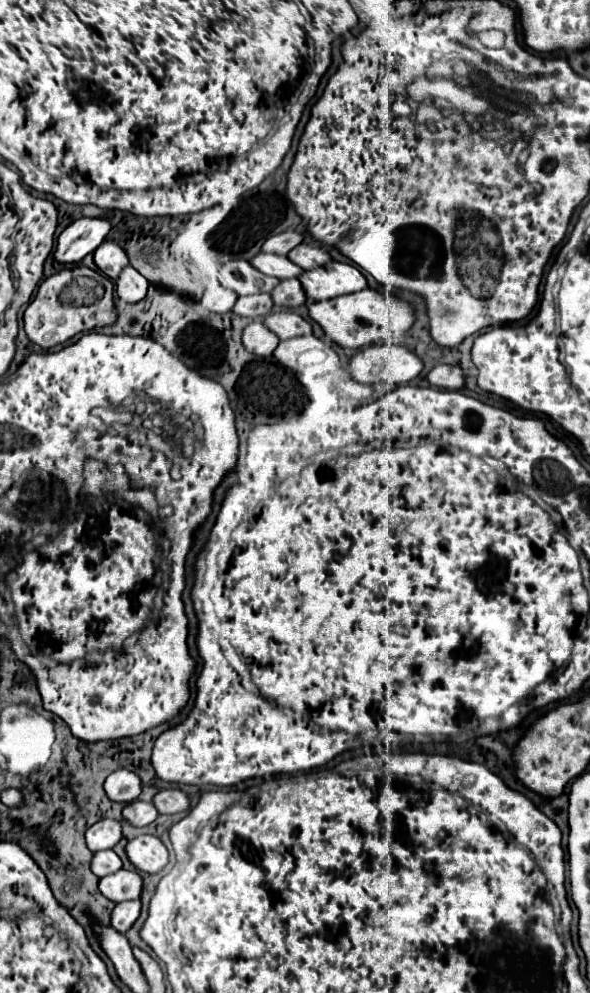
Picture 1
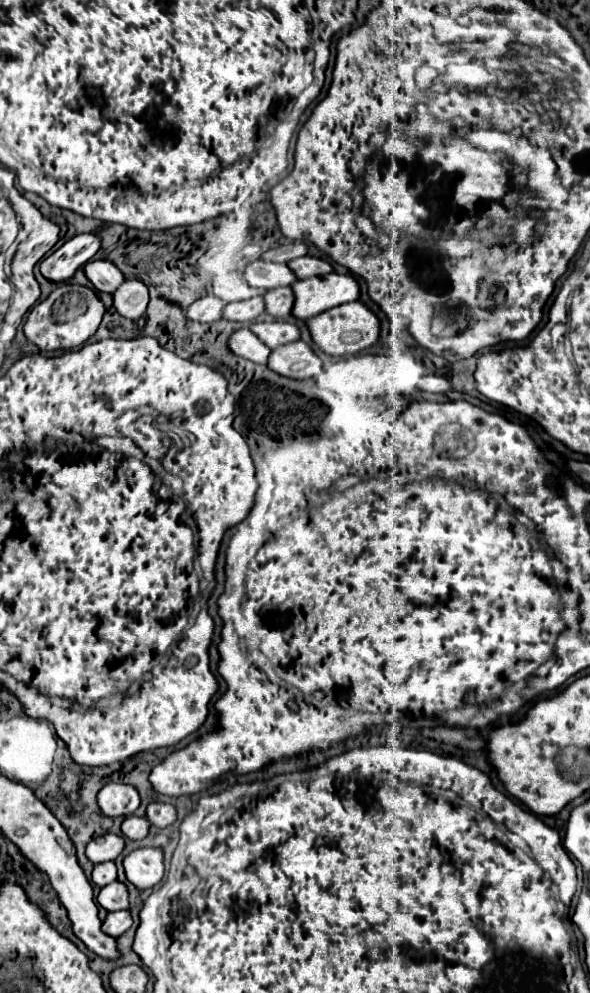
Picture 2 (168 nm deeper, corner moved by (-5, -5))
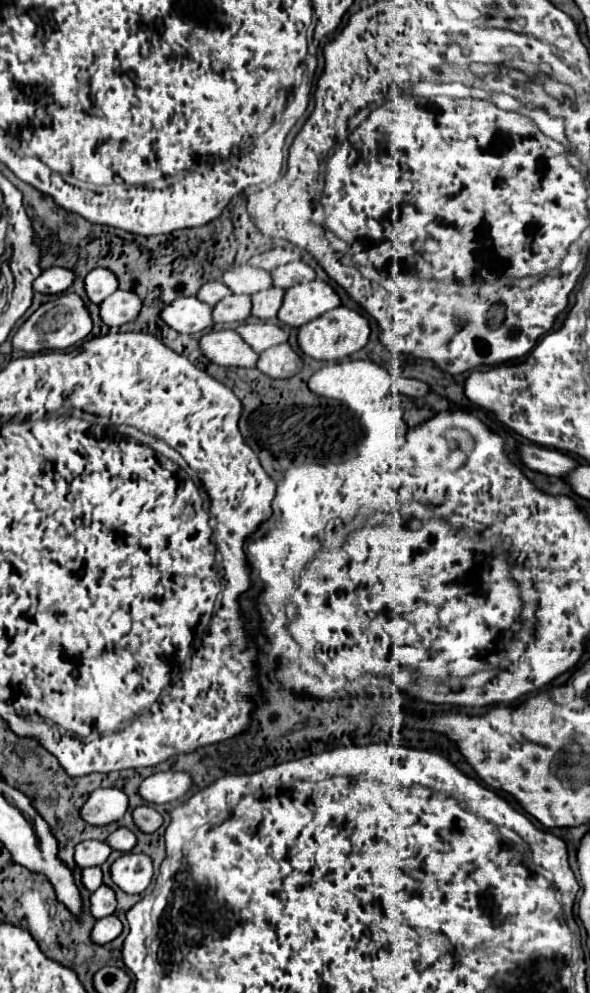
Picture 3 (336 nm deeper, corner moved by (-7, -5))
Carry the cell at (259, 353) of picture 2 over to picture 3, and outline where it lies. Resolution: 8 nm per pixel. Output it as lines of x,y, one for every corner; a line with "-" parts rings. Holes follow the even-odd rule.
214,331
202,337
202,353
216,365
224,367
256,367
258,353
246,345
236,331

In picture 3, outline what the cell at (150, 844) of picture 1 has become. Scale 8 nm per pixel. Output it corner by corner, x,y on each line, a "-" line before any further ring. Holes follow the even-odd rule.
124,853
112,865
112,881
126,893
142,893
152,881
152,859
144,853

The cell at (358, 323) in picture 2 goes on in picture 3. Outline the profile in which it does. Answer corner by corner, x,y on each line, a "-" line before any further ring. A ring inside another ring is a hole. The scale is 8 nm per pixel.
344,305
324,313
322,317
318,317
318,319
314,319
298,329
300,349
306,355
310,355
314,359
322,359
322,361
340,361
344,357
350,357
352,353
360,351
368,343
368,337
370,337
368,319
364,315
360,315
358,311
348,309

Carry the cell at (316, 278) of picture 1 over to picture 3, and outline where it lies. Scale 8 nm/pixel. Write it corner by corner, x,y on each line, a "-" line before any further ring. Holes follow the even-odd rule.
314,279
310,283
300,283
286,289
284,303
278,311
278,319
286,325
300,327
320,317
322,313
336,309
338,305
342,305
342,299
336,293
336,289
326,281

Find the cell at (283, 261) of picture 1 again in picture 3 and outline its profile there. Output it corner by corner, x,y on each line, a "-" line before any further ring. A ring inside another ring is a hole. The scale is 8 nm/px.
240,265
234,267
230,271
226,271
220,277
236,295
246,293
246,295
254,295
258,291
270,289
272,287
272,273
266,269
258,269
252,265

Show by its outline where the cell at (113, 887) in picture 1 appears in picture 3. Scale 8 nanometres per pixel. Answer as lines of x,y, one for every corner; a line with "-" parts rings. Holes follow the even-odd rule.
102,885
98,887
92,897
90,897
92,905
90,905
90,913
96,917
96,919
102,919
102,917
108,917
116,911
116,895
114,895
114,889
110,889
108,885

